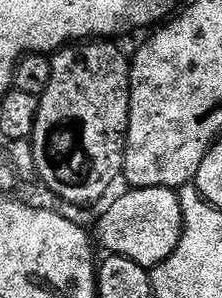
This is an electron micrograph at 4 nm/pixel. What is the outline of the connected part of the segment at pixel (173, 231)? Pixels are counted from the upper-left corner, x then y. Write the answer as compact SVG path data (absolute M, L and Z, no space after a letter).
M130 189L114 201L114 206L102 217L98 237L105 252L127 257L153 270L176 251L182 238L182 198L173 189Z

